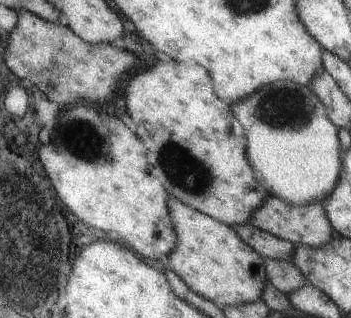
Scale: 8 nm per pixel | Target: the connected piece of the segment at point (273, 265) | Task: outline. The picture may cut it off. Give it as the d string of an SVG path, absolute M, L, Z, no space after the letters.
M262 257L264 270L267 274L267 281L275 289L287 294L303 284L307 283L301 272L293 265L292 262L286 262L271 258Z

